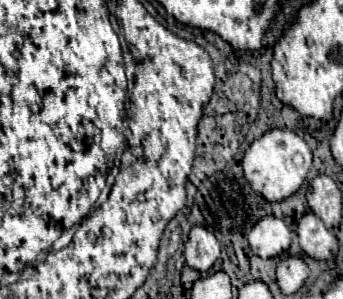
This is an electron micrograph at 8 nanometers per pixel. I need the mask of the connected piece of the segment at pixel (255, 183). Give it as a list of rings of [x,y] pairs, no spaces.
[[[276,128],[250,144],[250,148],[242,158],[242,168],[246,180],[250,182],[256,194],[264,196],[268,202],[280,202],[292,196],[306,180],[306,174],[312,168],[312,150],[292,130]]]

